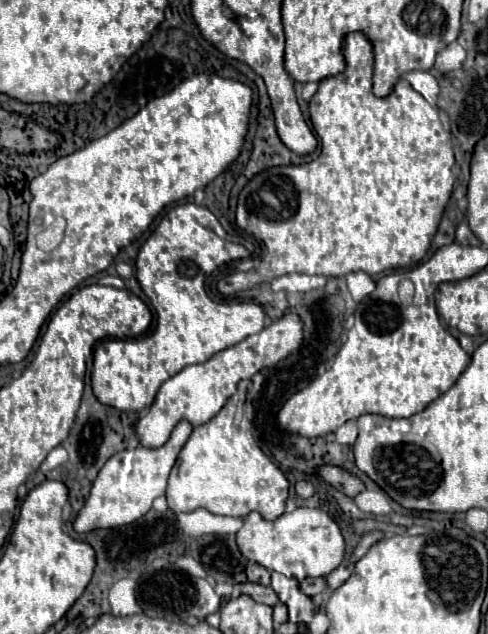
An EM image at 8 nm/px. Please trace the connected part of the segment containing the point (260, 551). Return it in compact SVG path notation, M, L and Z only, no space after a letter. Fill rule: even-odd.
M299 507L293 513L283 513L275 521L263 519L257 511L245 517L245 525L237 531L241 553L257 561L269 571L291 577L325 577L335 571L345 555L345 541L339 525L321 509Z

